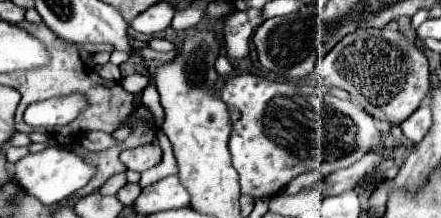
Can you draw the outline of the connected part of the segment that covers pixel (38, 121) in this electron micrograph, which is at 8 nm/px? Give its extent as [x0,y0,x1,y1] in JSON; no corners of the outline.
[23,95,85,127]

